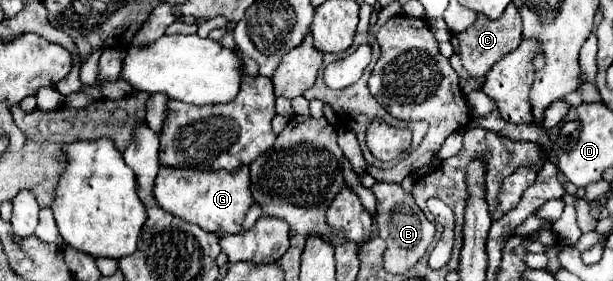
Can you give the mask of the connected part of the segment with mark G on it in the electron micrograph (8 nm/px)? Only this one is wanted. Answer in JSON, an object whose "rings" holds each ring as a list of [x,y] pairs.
{"rings":[[[160,166],[154,184],[156,204],[192,224],[198,224],[206,232],[228,232],[238,234],[242,230],[244,216],[252,206],[254,198],[250,194],[250,168],[242,166],[238,172],[200,172],[200,170],[180,170]]]}

